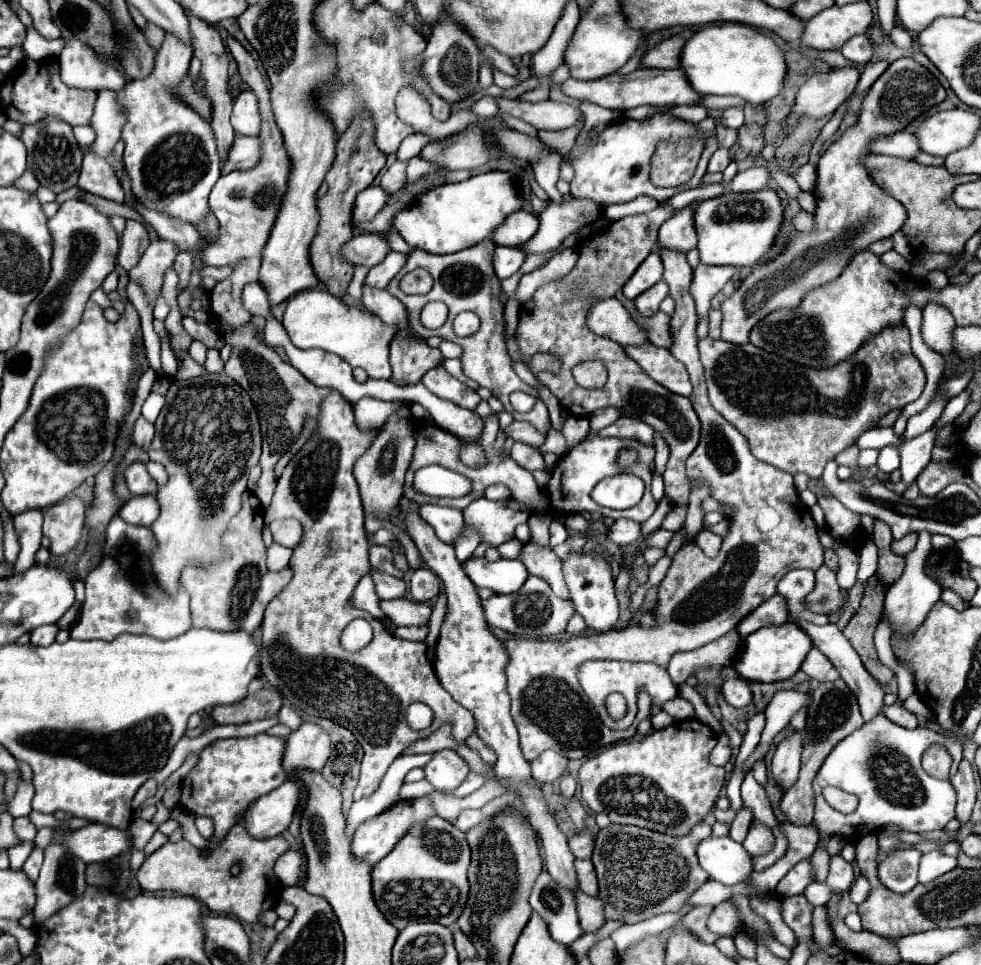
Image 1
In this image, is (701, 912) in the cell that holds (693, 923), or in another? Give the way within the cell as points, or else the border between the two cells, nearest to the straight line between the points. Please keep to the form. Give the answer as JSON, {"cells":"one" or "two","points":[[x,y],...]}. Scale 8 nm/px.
{"cells":"one","points":[[693,916]]}

